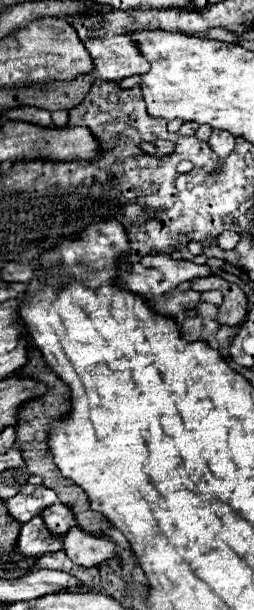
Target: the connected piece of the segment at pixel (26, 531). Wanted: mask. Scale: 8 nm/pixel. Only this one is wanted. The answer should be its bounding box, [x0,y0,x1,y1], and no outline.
[16,516,64,556]

